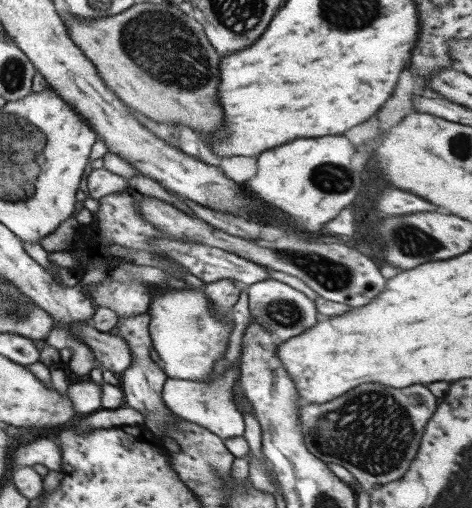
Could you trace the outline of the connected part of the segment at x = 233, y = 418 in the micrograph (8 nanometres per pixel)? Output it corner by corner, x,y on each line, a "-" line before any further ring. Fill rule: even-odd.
227,363
223,374
214,380
200,382
167,378
161,390
162,403
172,415
212,432
220,440
242,437
244,421
238,409
232,404
232,385
238,374
239,368
230,367
230,363

